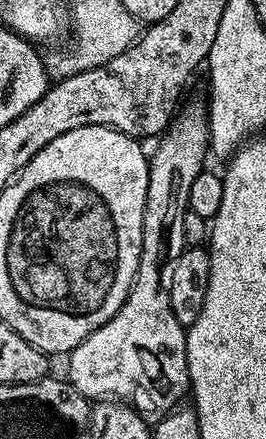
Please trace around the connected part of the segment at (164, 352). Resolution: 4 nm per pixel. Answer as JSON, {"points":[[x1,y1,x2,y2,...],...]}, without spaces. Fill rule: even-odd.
{"points":[[203,101,192,102,184,111,181,109,179,113,171,119,171,123,164,130,162,137,156,143,156,155,151,155,148,163,148,191,146,192,146,208,144,209,144,231,142,232,142,252,138,260,138,272,132,281,130,292,126,296,126,300,122,304,122,308,118,308,118,312,109,322,102,324,102,328,98,328,94,332,90,332,90,336,86,336,86,340,82,340,82,344,78,344,78,348,74,348,71,354,67,355,68,374,67,381,83,396,89,400,108,400,113,397,112,394,116,390,116,366,120,366,120,382,124,385,124,390,132,398,180,398,189,393,188,384,188,365,186,364,186,328,182,324,178,324,178,316,174,316,174,308,170,308,170,276,174,272,174,264,178,264,178,256,182,256,182,252,186,249,184,237,182,236,182,220,184,219,184,211,188,209,188,201,190,200,190,184,194,184,194,176,198,176,200,171,205,169,204,154,209,153,208,148,208,107]]}

